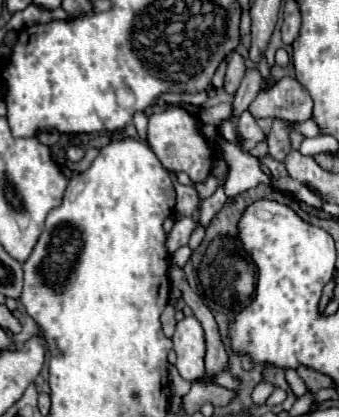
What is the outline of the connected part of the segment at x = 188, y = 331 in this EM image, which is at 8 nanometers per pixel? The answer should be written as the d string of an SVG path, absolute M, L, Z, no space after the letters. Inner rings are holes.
M195 316L183 318L177 322L177 330L173 334L173 350L177 354L177 370L187 380L193 382L203 374L203 354L205 354L205 338L203 328Z

